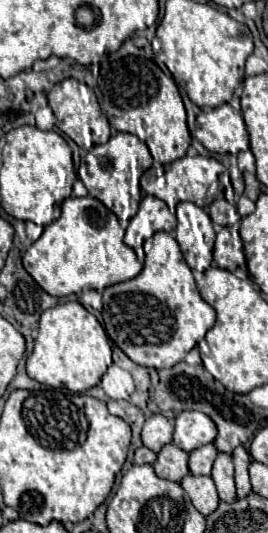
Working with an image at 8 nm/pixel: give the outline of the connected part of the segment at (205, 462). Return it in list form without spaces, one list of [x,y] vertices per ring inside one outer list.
[[[213,443],[191,451],[189,453],[189,471],[193,475],[211,475],[211,467],[213,467],[213,461],[215,461],[217,453],[219,451],[215,449]]]

